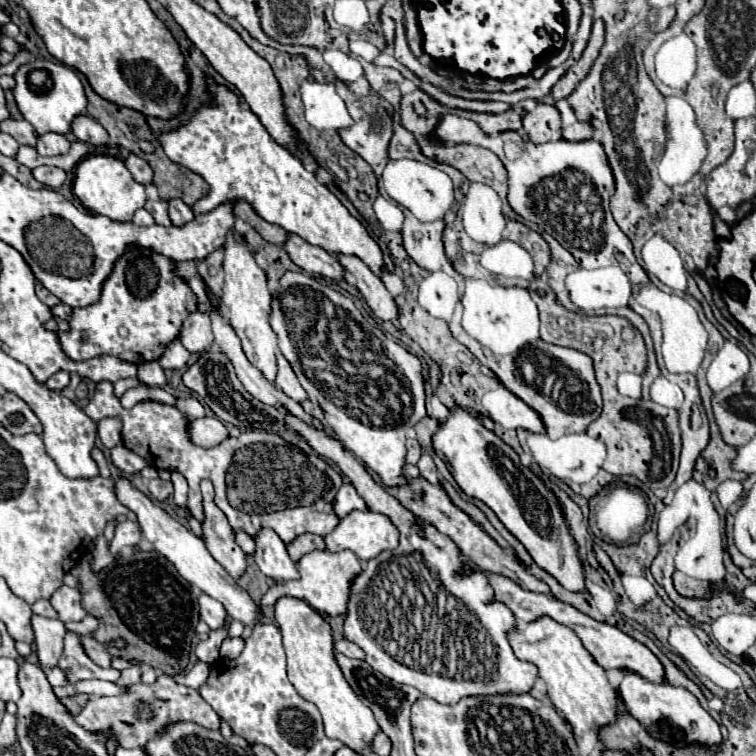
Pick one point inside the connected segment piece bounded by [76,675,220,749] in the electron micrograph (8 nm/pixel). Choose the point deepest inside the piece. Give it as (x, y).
(136, 716)

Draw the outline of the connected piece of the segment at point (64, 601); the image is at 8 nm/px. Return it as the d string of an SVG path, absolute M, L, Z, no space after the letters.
M62 585L50 599L52 607L58 611L60 621L80 621L86 615L86 609L82 607L82 593L78 587Z

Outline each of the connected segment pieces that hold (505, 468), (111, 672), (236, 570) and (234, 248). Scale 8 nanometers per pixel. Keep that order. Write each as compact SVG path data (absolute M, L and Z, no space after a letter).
M454 409L454 411L450 411L450 419L446 423L442 423L434 435L434 451L448 465L458 487L468 497L474 497L474 499L480 499L482 503L486 503L496 513L496 517L502 521L502 525L526 547L526 551L530 553L530 557L534 559L534 563L540 569L550 573L564 589L568 589L572 593L586 591L584 567L582 567L582 559L578 555L578 545L574 543L574 537L568 531L568 525L564 521L558 499L554 497L554 493L550 493L546 489L546 485L542 483L542 479L536 473L532 473L528 467L524 467L520 463L520 457L516 455L516 451L512 447L508 447L498 435L488 431L468 411Z
M68 631L64 637L64 651L58 661L58 667L68 671L68 681L76 683L80 679L106 679L116 681L120 677L120 671L114 667L98 667L84 651L82 647L82 635Z
M204 479L202 485L202 503L204 503L204 519L202 519L202 535L212 557L234 577L238 579L246 569L246 553L234 539L234 531L230 531L230 523L226 523L226 515L218 511L214 503L214 485L210 479Z
M232 233L228 235L228 241L224 245L224 285L222 285L222 303L228 309L228 319L230 325L234 327L236 335L242 341L242 351L274 383L276 375L276 349L278 349L278 337L270 327L270 291L266 287L266 275L264 271L256 265L254 255L242 245L236 243Z

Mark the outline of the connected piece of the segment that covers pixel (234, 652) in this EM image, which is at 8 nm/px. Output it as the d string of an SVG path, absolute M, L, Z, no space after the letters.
M232 637L232 639L225 639L220 647L220 658L237 658L242 652L244 644L244 639L242 639L242 637Z

